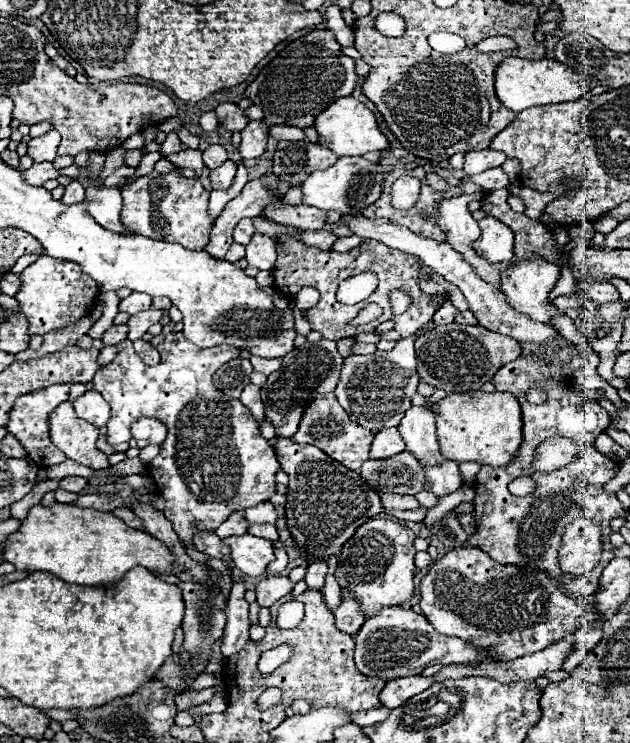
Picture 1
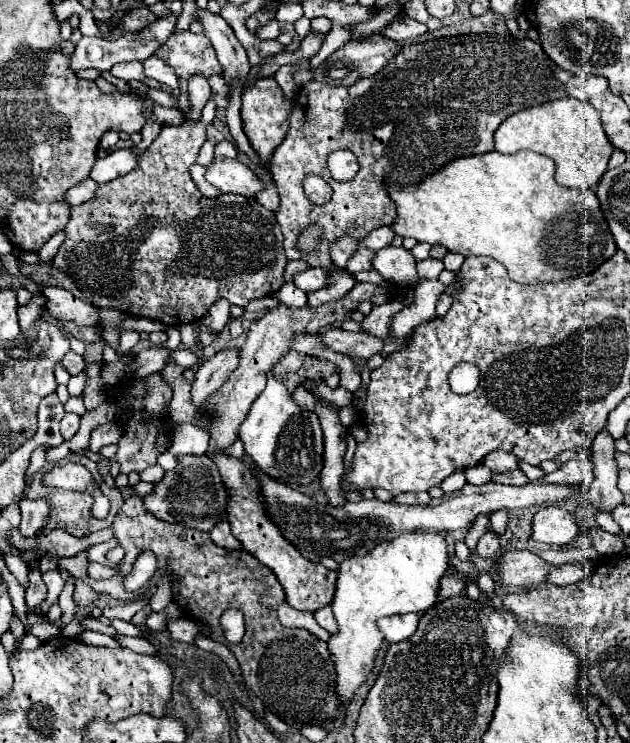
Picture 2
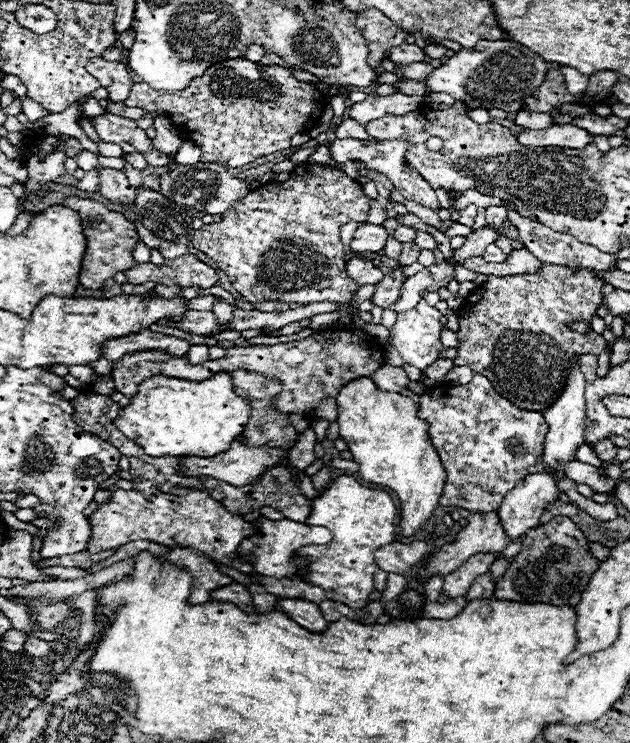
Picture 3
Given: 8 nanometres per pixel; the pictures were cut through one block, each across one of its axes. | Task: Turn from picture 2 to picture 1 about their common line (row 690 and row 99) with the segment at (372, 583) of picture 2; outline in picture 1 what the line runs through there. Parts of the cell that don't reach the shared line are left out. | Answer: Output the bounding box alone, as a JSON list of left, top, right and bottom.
[314,96,390,156]

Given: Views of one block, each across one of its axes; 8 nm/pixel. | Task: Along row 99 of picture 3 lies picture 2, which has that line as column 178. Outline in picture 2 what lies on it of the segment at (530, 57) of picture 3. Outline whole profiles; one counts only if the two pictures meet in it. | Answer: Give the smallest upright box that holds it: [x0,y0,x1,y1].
[142,454,228,532]

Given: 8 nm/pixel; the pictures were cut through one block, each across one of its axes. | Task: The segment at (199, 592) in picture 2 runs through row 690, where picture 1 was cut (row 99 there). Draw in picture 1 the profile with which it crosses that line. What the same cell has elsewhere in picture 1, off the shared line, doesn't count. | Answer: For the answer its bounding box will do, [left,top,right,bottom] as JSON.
[246,30,356,128]

